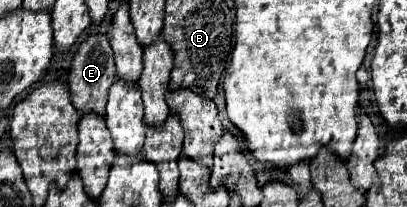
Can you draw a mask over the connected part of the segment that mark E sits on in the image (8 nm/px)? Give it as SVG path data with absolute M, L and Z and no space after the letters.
M91 34L85 42L81 42L71 68L69 68L69 90L71 102L79 114L85 112L99 112L105 114L107 104L107 90L115 80L115 62L113 62L113 48L107 34Z

